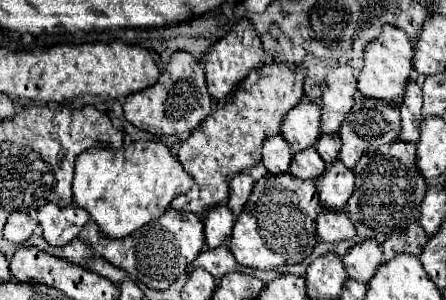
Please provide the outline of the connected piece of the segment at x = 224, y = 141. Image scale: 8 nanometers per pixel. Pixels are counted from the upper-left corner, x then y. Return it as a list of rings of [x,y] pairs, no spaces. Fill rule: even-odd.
[[[267,63],[265,67],[251,71],[247,79],[229,93],[231,97],[181,143],[177,159],[193,177],[193,187],[187,195],[175,197],[171,207],[201,217],[209,207],[225,203],[229,197],[231,177],[255,167],[261,161],[263,141],[281,133],[283,117],[303,97],[303,79],[305,71],[301,67],[289,67],[283,63]]]

